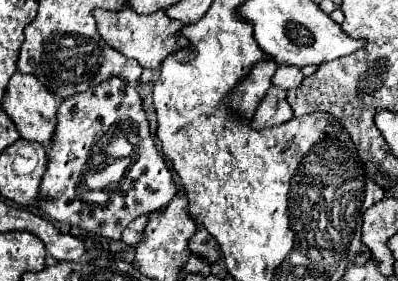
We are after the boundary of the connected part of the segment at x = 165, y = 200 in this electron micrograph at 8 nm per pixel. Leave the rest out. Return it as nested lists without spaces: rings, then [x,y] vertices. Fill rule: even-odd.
[[[108,78],[106,82],[100,82],[98,86],[90,86],[88,92],[82,94],[72,94],[70,98],[66,98],[58,112],[56,112],[56,130],[54,130],[54,138],[52,138],[52,148],[50,148],[50,156],[48,156],[48,164],[46,164],[46,172],[42,176],[40,182],[40,198],[38,200],[38,208],[56,222],[62,224],[70,224],[70,226],[78,226],[82,230],[118,240],[122,230],[140,214],[150,214],[154,210],[166,208],[170,204],[170,200],[176,194],[176,184],[172,178],[172,172],[166,164],[166,160],[160,156],[160,152],[156,150],[156,144],[150,136],[150,126],[146,120],[146,112],[142,108],[142,98],[136,92],[134,86],[130,86],[128,82],[122,82],[122,78]],[[124,138],[126,142],[132,144],[132,152],[122,158],[122,176],[120,180],[112,178],[112,190],[108,192],[108,200],[104,204],[94,204],[94,202],[86,202],[82,198],[82,188],[86,186],[86,174],[88,172],[98,172],[104,170],[106,164],[106,156],[110,154],[110,148],[114,146],[116,140]]]

